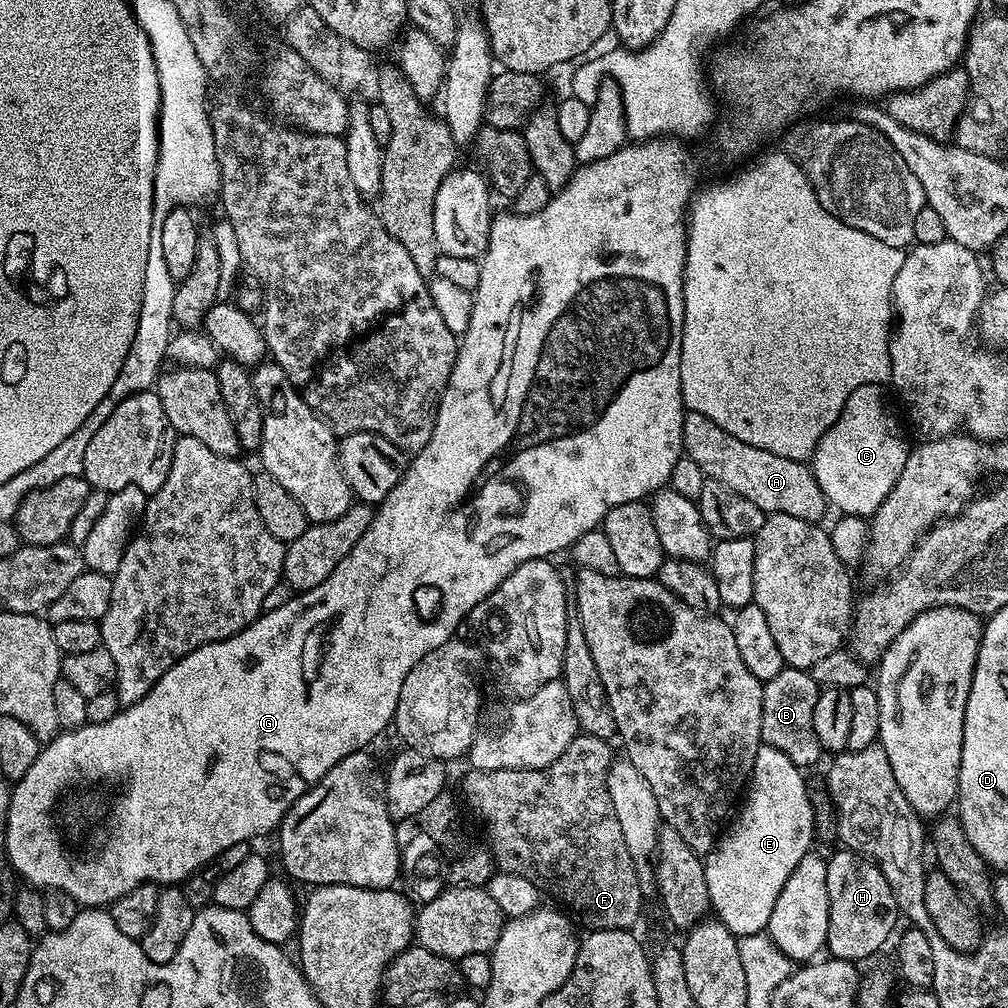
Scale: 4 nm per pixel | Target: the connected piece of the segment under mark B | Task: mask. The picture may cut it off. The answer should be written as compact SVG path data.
M786 666L774 678L763 681L763 686L761 741L786 754L798 769L808 770L822 757L818 734L814 734L814 706L820 697L821 685L816 683L811 671Z

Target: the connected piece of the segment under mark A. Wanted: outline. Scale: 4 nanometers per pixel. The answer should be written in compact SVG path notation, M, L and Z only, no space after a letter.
M685 411L682 438L683 455L694 458L694 462L702 466L707 479L722 482L722 486L734 490L734 494L750 498L750 502L765 514L791 514L815 524L823 521L824 511L829 511L830 505L822 494L822 486L818 486L811 467L803 460L791 460L770 454L770 450L758 450L758 446L750 446L750 442L741 442L726 434L722 426L710 422L706 414L697 412Z

